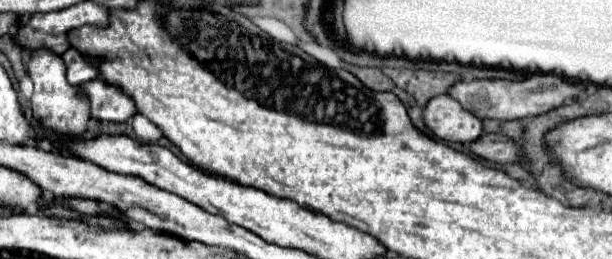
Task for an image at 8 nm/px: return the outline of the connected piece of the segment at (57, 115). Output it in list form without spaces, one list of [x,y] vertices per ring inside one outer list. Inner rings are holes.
[[[49,49],[33,51],[27,65],[27,73],[35,85],[35,91],[31,95],[33,115],[43,125],[43,129],[53,131],[57,135],[81,135],[87,129],[87,121],[91,119],[89,99],[79,91],[79,87],[67,83],[63,59],[59,55],[53,55],[53,51]]]

